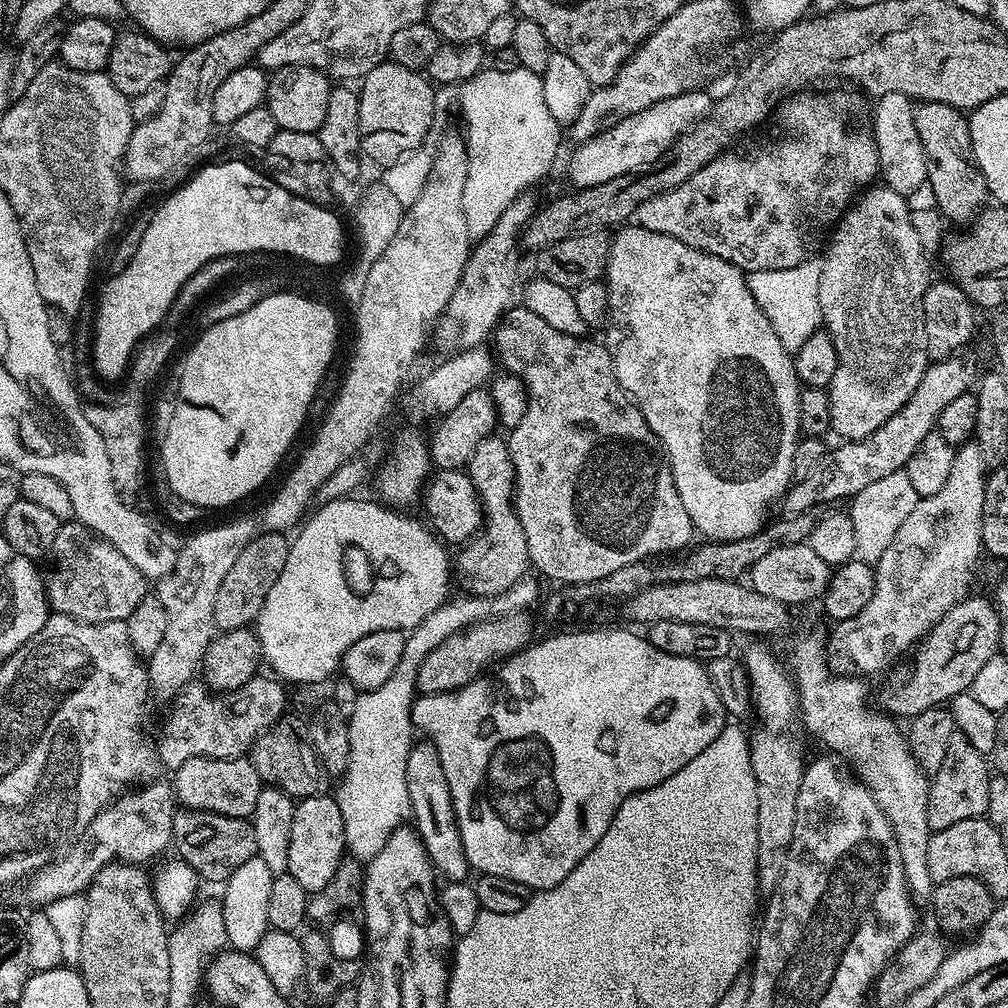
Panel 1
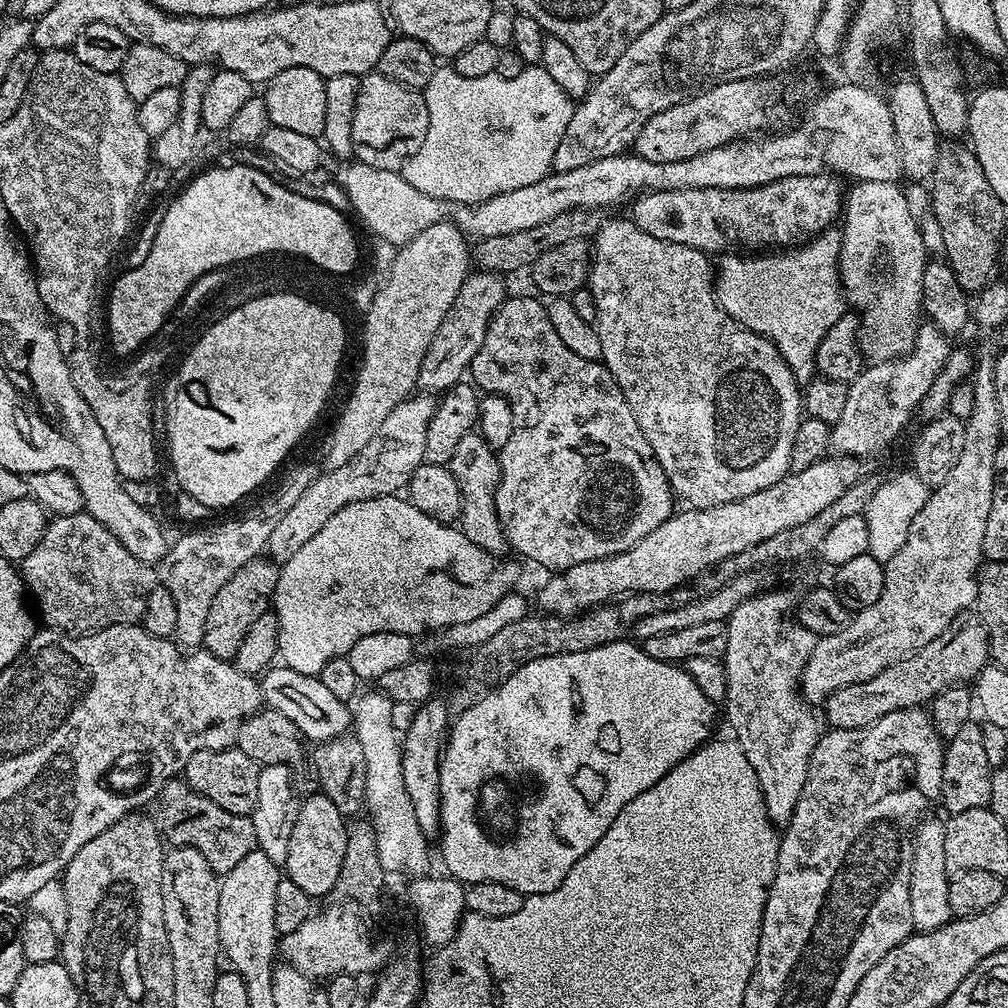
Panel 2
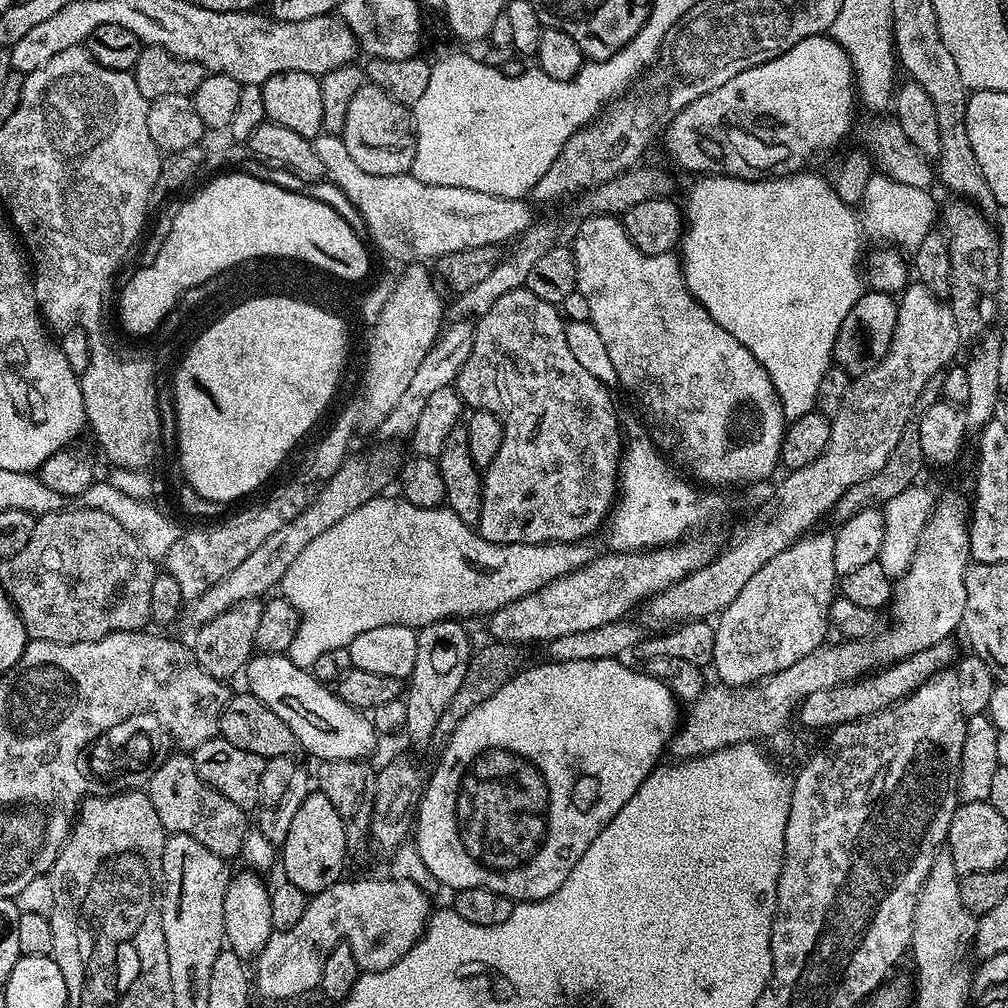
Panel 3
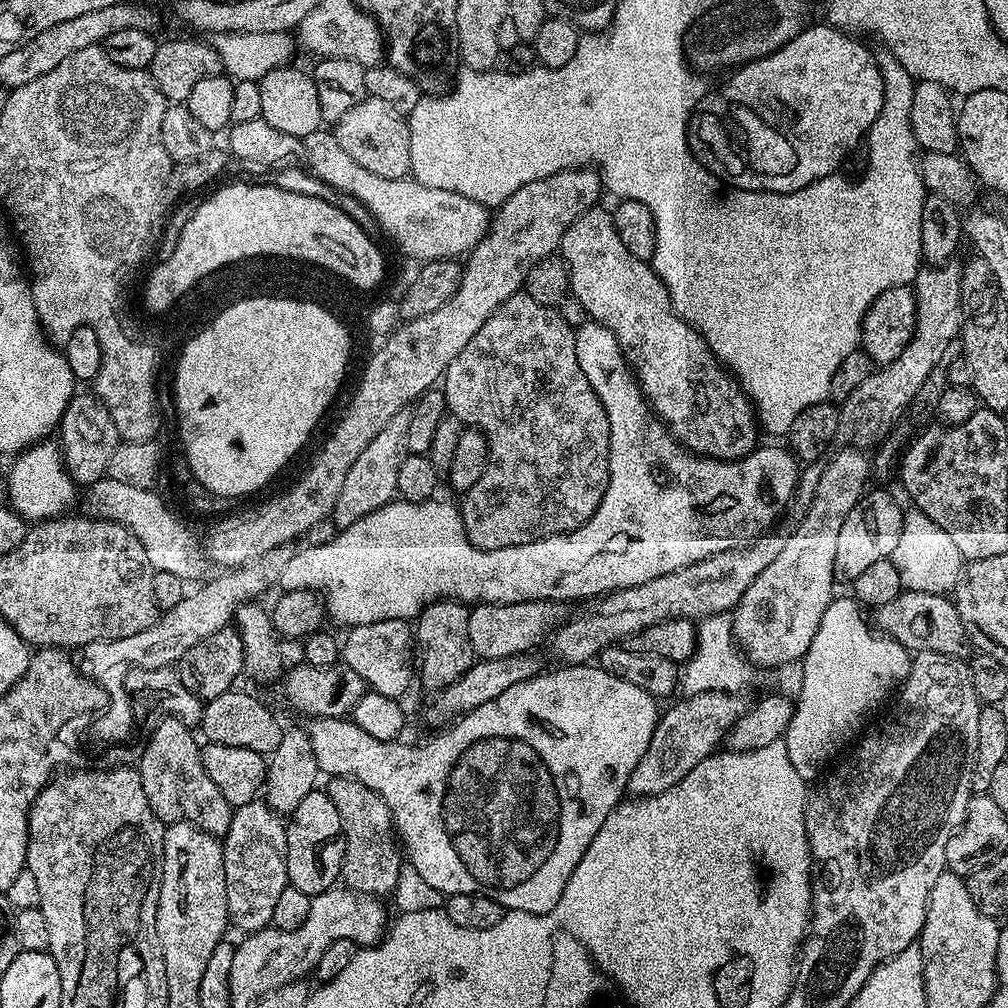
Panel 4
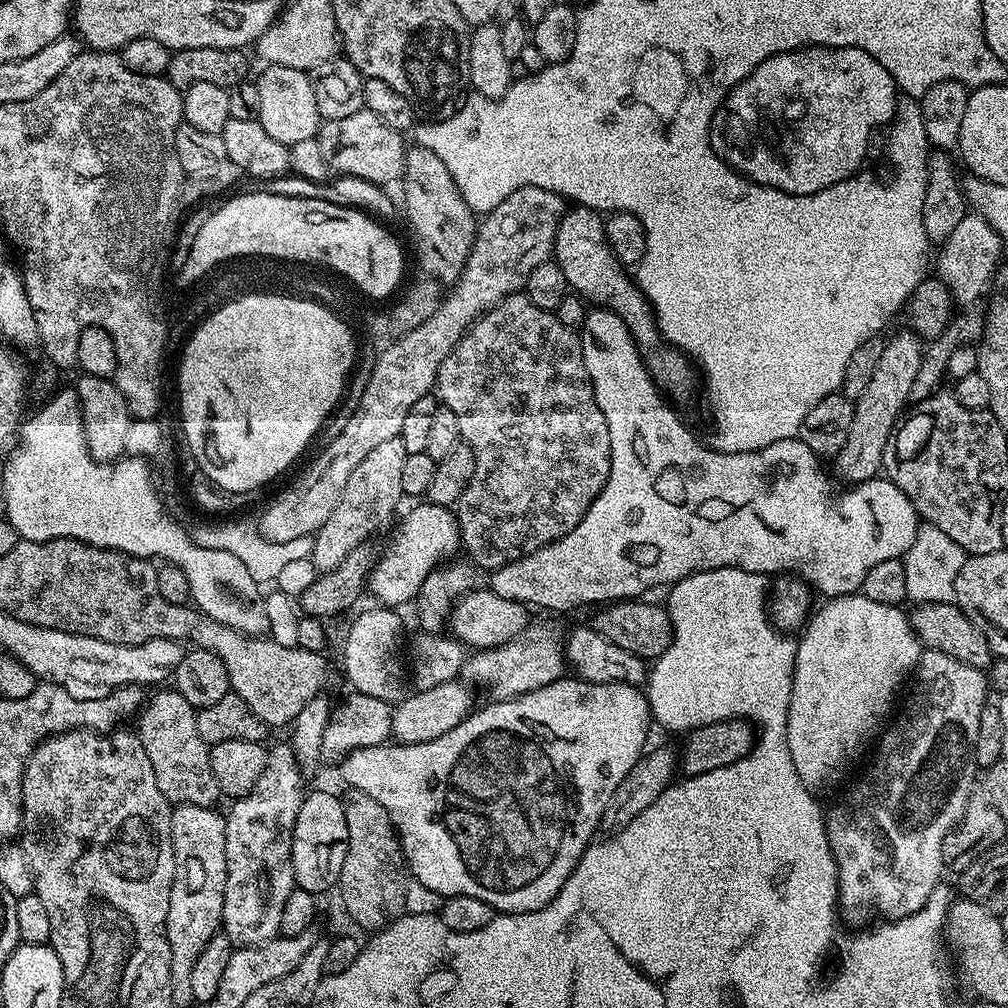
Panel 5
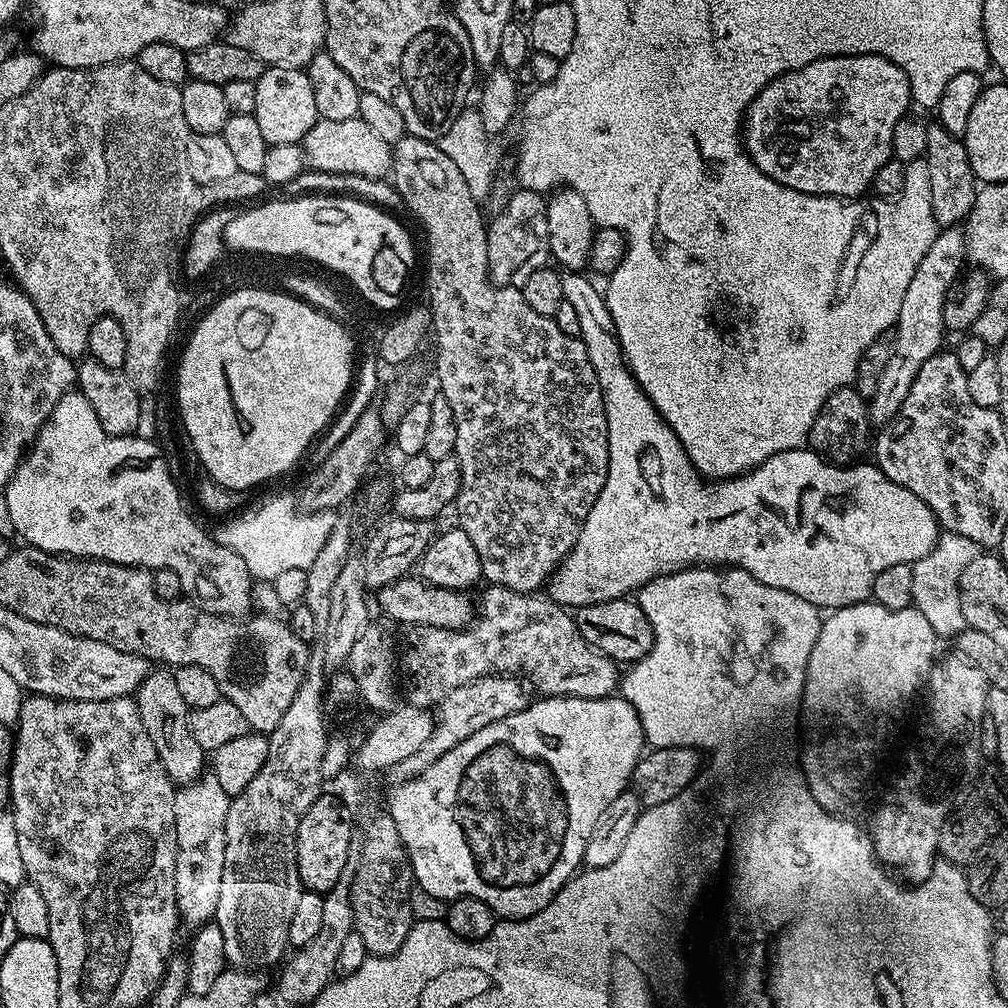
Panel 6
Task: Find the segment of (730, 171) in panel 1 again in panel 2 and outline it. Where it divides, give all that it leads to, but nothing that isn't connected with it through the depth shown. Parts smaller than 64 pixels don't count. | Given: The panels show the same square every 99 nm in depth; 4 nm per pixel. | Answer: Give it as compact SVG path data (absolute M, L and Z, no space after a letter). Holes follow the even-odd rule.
M816 172L812 176L791 176L790 178L782 178L781 180L775 180L774 182L770 182L769 184L760 184L756 188L691 188L690 190L662 190L661 192L646 192L643 193L635 199L631 201L630 207L632 207L632 212L630 212L630 218L633 222L636 223L636 225L641 228L642 230L646 230L646 234L650 234L653 236L653 238L662 238L666 242L678 242L682 246L690 246L691 248L697 248L698 251L703 252L705 254L713 254L712 252L719 253L721 250L719 248L724 248L727 246L727 244L745 244L746 247L745 249L748 250L788 250L791 249L793 246L799 246L817 236L820 235L820 233L827 231L828 229L831 229L833 227L832 224L835 222L837 223L838 217L841 215L842 209L844 207L844 202L846 199L846 188L845 185L840 185L840 182L842 182L841 177L839 175L833 174L831 172Z

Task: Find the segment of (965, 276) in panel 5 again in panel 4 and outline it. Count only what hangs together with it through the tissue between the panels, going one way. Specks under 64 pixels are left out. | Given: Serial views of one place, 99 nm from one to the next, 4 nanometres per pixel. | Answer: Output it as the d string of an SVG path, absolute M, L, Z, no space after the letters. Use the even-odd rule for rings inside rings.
M949 262L939 266L924 266L916 275L914 291L916 293L916 329L902 354L892 364L877 367L839 405L839 439L861 450L872 450L881 440L887 441L889 432L896 421L907 411L918 388L925 381L942 357L942 352L952 340L957 339L964 323L962 314L962 290L960 289L961 265Z

